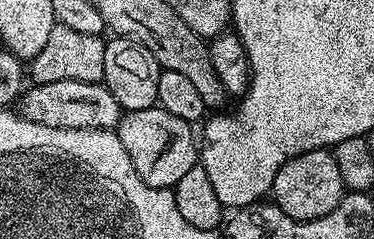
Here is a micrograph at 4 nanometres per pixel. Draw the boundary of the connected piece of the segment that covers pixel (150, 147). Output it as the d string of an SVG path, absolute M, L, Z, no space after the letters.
M162 107L147 108L124 112L120 123L114 131L119 136L122 146L126 146L126 154L130 154L130 162L134 162L134 170L138 170L138 178L146 182L146 186L175 189L186 170L197 167L198 136L192 133L193 125L182 118L174 118Z

